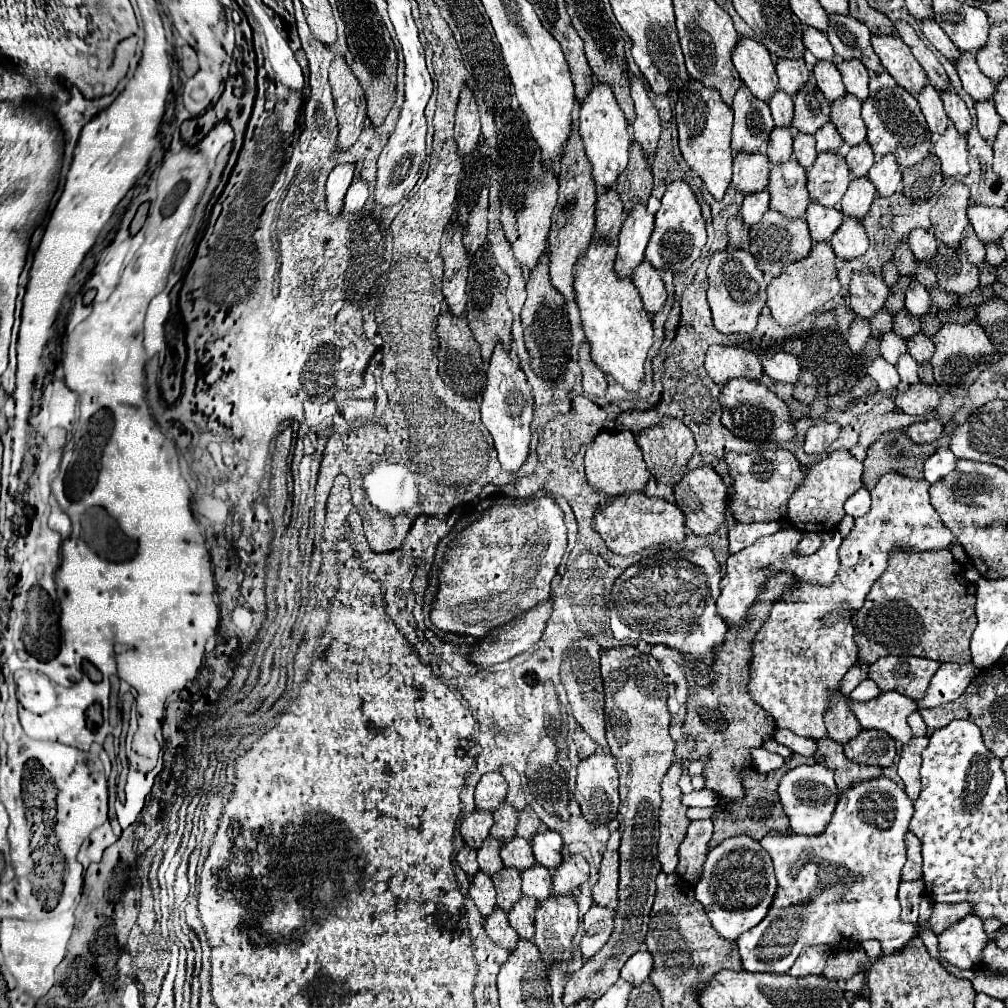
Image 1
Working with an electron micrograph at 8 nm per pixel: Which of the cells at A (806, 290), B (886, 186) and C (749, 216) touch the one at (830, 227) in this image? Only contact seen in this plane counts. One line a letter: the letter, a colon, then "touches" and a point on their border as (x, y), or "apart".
A: touches (821, 240)
B: apart
C: apart

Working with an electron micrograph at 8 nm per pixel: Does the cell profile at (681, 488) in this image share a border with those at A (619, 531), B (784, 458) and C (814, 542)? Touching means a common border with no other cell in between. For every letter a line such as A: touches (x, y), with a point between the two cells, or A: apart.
A: touches (682, 514)
B: touches (727, 497)
C: apart

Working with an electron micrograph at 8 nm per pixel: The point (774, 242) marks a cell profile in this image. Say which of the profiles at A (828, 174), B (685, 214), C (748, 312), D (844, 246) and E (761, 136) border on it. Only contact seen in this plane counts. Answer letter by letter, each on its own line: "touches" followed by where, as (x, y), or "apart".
A: apart
B: apart
C: touches (757, 264)
D: apart
E: apart

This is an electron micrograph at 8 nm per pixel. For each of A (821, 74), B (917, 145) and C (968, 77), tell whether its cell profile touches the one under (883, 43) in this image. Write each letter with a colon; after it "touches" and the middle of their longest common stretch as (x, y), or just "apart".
A: apart
B: touches (897, 82)
C: apart

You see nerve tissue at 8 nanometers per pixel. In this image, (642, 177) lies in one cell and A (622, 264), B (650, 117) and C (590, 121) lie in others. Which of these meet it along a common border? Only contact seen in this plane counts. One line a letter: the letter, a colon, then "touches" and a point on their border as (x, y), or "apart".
A: touches (635, 204)
B: touches (642, 150)
C: touches (626, 165)

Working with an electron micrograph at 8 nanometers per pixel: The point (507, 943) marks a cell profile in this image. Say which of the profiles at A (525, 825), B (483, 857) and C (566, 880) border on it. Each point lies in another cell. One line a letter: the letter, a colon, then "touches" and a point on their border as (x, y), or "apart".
A: apart
B: apart
C: apart

